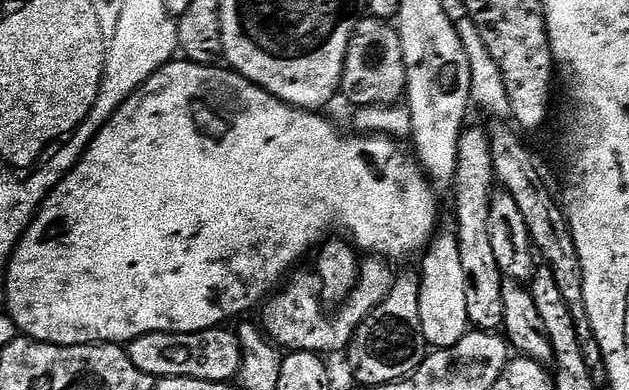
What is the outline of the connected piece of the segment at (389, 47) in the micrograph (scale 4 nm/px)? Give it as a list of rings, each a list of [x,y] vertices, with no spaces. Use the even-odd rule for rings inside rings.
[[[364,17],[356,25],[352,38],[348,41],[348,54],[344,57],[344,70],[340,73],[340,85],[345,98],[356,105],[380,103],[383,97],[398,98],[405,92],[405,77],[399,41],[396,31],[386,20]]]

